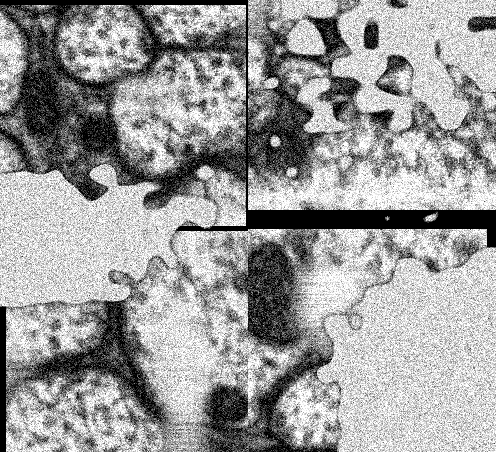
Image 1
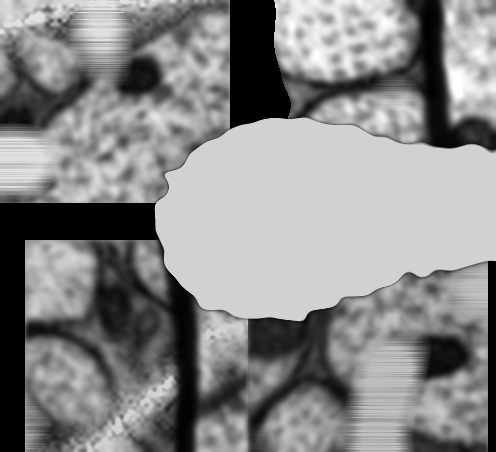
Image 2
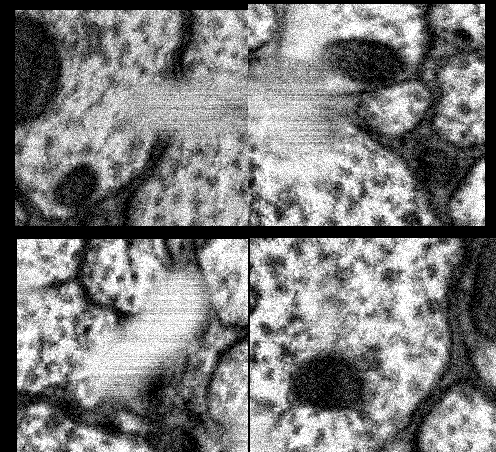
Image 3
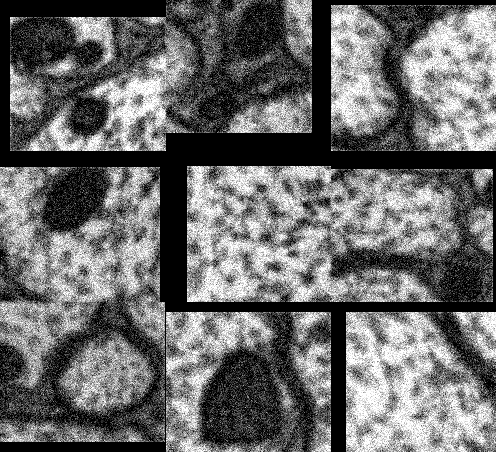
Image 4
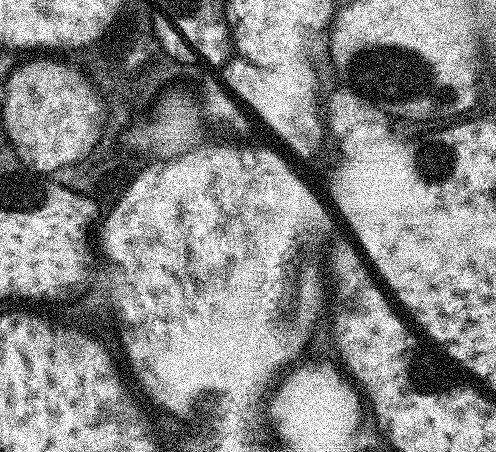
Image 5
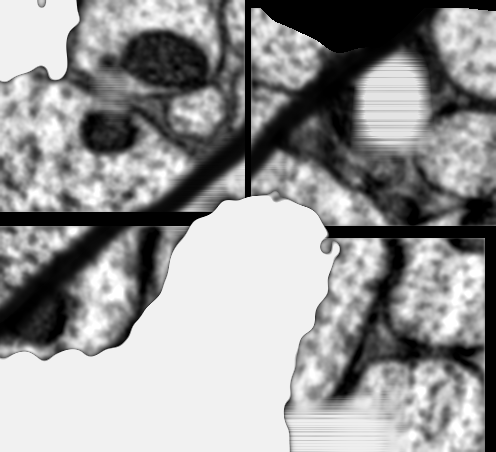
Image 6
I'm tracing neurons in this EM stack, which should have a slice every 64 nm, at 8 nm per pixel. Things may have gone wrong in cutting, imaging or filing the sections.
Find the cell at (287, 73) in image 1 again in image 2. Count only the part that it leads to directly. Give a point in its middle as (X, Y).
(56, 65)

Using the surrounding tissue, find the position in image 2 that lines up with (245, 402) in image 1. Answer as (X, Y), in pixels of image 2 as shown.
(491, 138)

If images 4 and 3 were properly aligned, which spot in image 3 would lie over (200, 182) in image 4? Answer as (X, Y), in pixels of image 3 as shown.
(366, 214)

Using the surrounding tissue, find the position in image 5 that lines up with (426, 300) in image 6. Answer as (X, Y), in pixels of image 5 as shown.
(54, 258)

